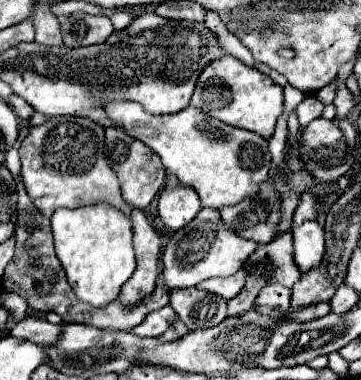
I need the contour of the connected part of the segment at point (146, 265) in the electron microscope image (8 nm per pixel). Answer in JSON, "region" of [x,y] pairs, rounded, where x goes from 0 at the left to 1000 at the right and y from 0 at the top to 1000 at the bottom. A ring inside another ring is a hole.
{"region":[[[388,550],[366,555],[366,603],[371,603],[371,661],[382,703],[371,724],[343,745],[332,766],[332,797],[343,808],[382,803],[399,782],[421,776],[432,734],[443,724],[443,624],[399,571]]]}

